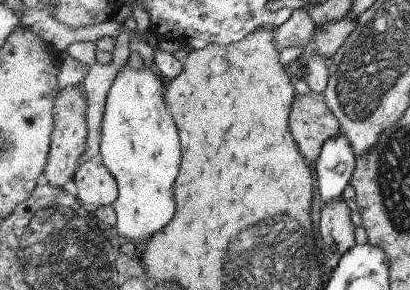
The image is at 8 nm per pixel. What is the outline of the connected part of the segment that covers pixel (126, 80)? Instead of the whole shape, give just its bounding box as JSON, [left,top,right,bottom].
[102,65,183,243]

